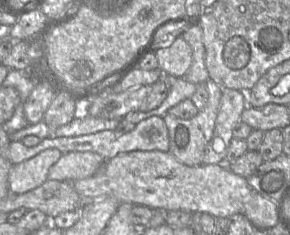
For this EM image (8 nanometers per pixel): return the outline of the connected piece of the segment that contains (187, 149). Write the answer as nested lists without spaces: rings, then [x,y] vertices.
[[[209,78],[205,83],[208,100],[203,109],[190,119],[165,114],[163,119],[169,134],[169,152],[188,166],[203,164],[205,148],[211,140],[223,88]]]

